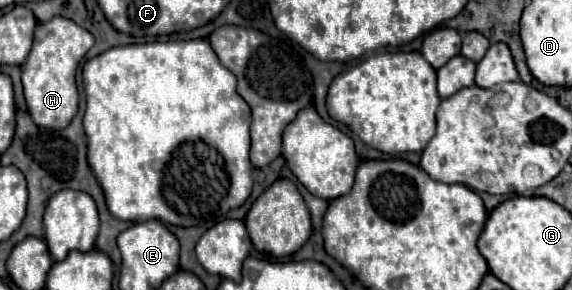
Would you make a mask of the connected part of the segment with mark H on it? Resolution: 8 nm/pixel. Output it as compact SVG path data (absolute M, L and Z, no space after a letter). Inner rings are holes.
M53 17L51 21L37 25L31 53L21 67L27 109L37 127L63 129L75 117L79 107L75 71L85 53L93 47L93 43L95 39L87 29L63 17Z

